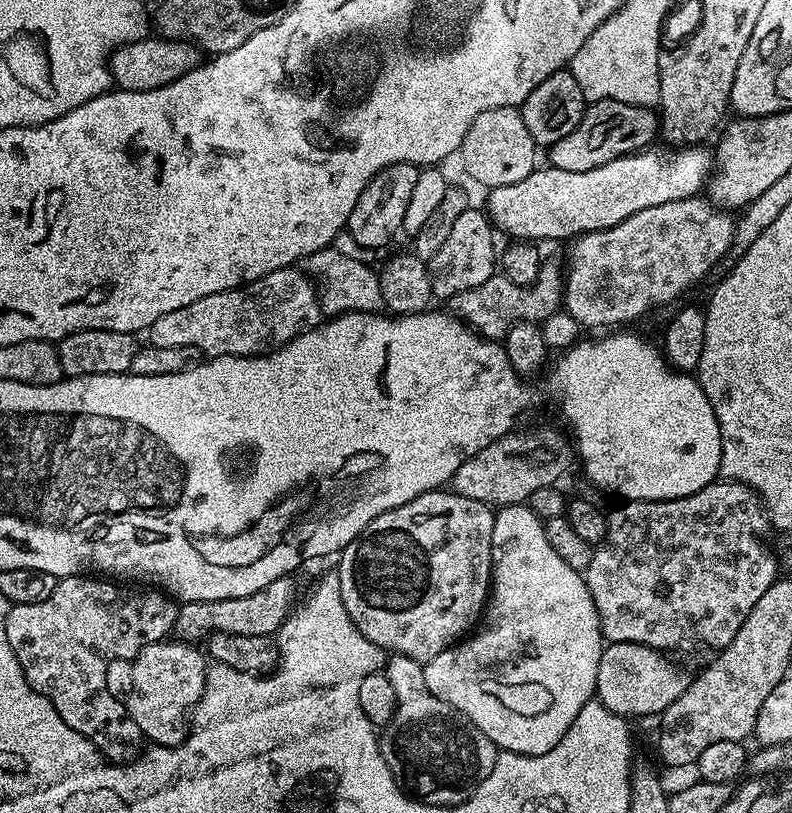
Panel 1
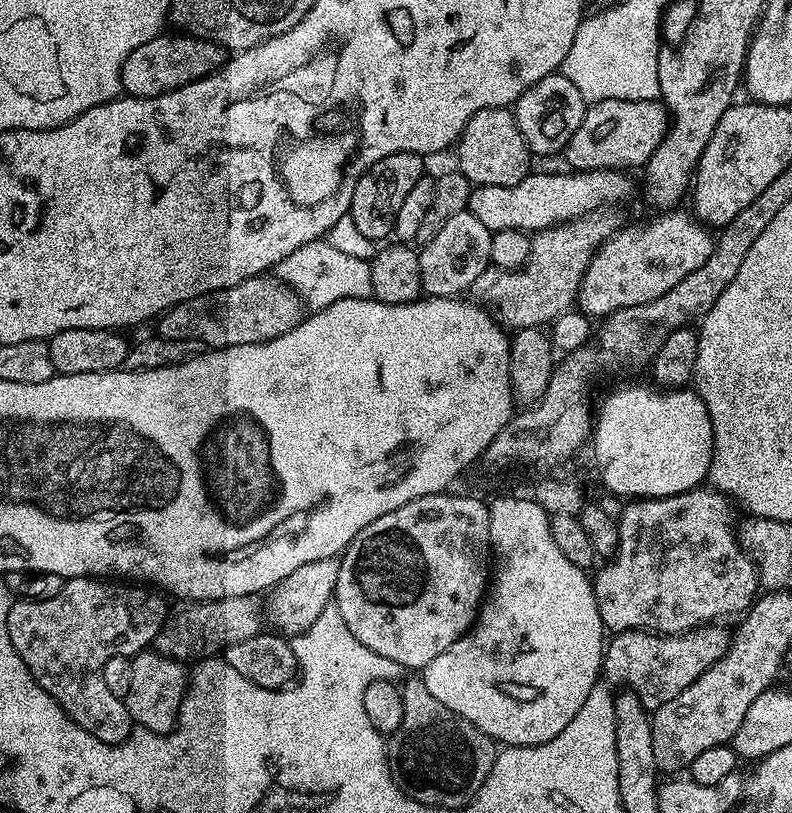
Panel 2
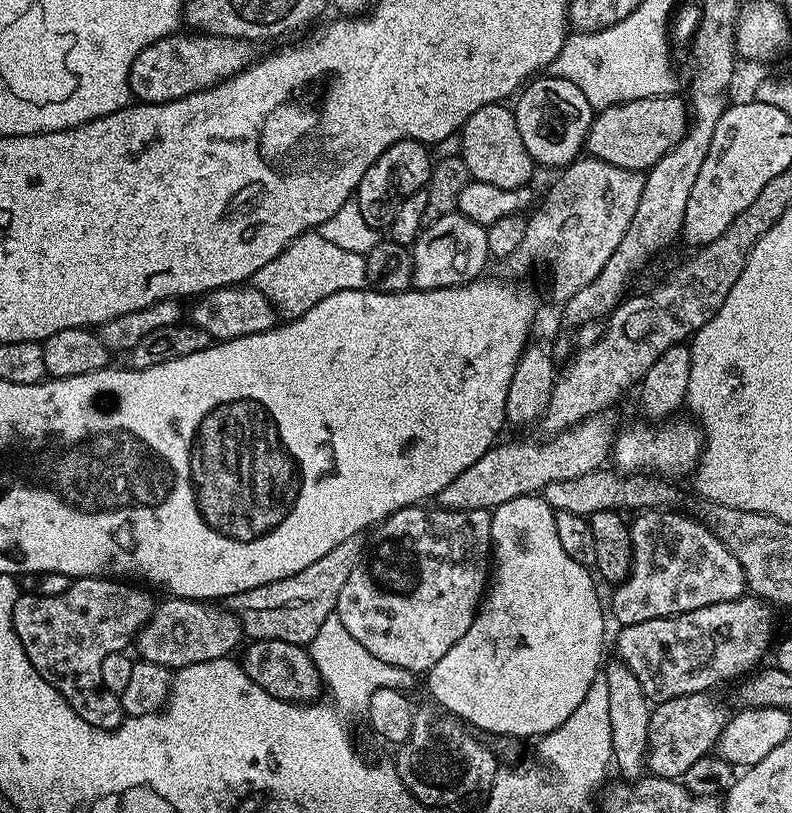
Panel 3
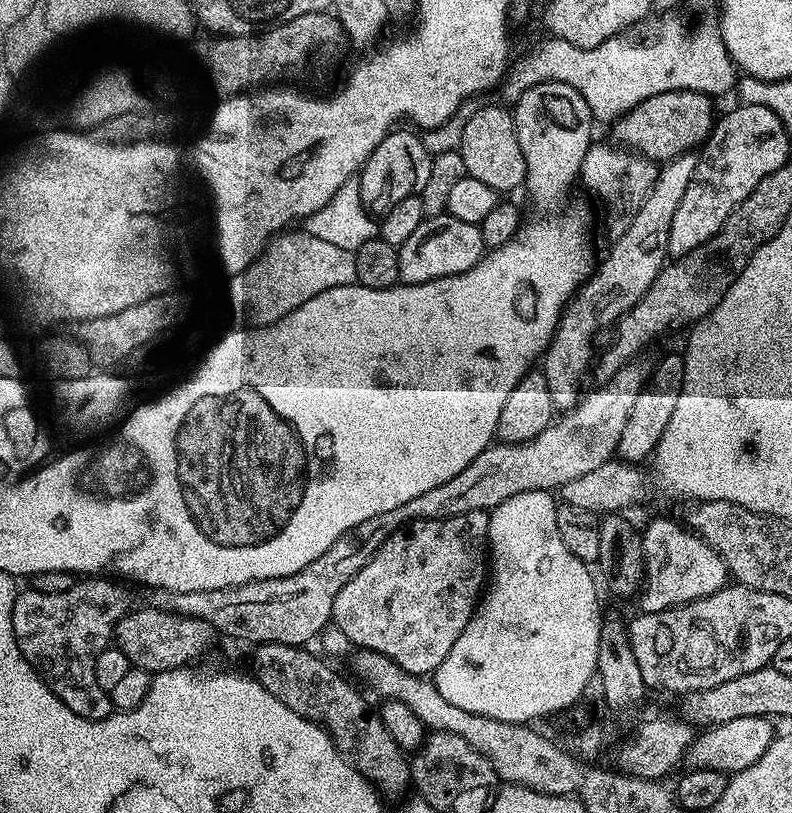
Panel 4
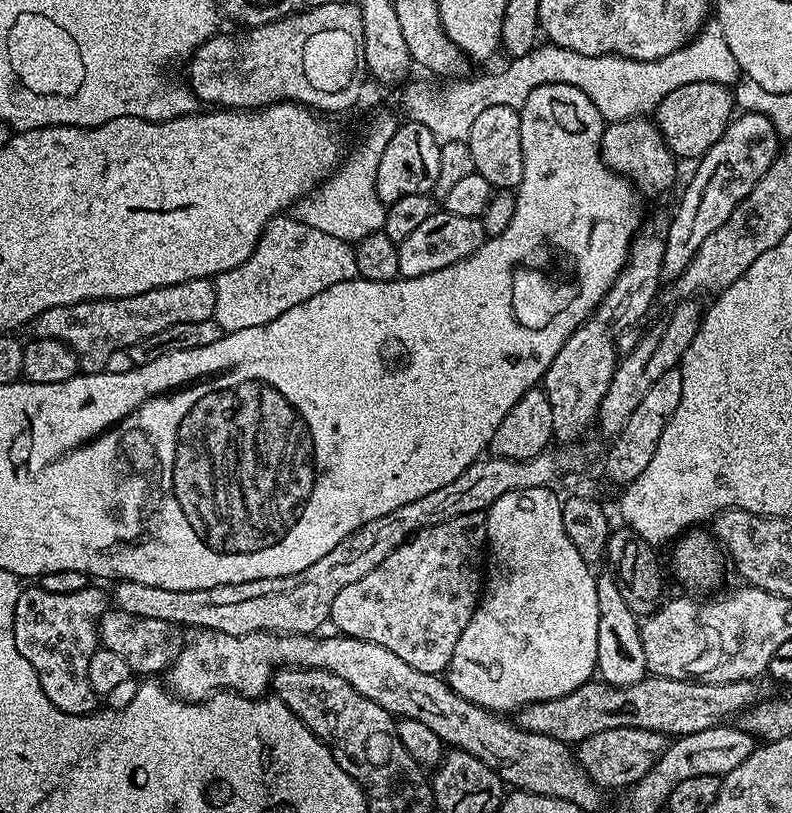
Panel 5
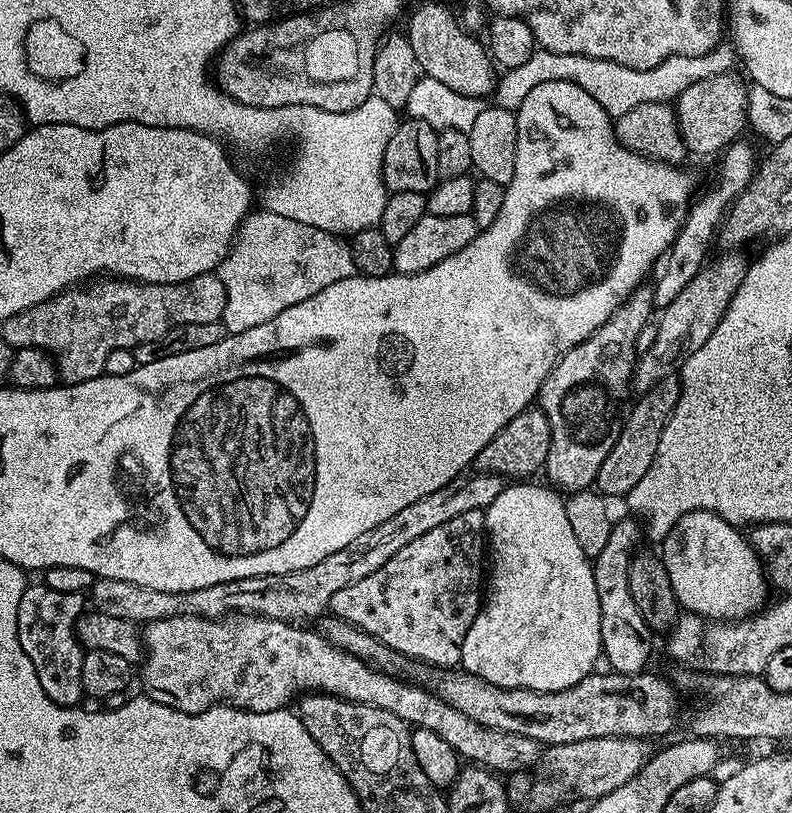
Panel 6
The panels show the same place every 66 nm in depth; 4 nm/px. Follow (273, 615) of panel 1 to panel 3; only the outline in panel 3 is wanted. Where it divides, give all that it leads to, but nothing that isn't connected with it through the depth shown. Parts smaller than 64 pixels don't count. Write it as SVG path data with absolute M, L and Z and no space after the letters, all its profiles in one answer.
M168 598L165 604L155 605L152 617L138 633L134 648L146 662L154 662L169 670L194 666L194 662L223 660L241 647L242 625L240 619L227 607L217 606L202 600L181 600Z

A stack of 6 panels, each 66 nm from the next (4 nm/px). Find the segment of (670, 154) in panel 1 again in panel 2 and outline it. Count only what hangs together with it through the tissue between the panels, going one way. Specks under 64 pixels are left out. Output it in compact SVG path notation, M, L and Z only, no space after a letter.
M595 168L593 172L563 171L533 171L514 186L482 184L473 187L466 210L492 233L498 230L522 230L535 234L543 228L552 228L555 224L565 224L568 220L578 220L581 216L616 206L612 204L622 203L632 192L632 180L628 177L631 175L624 170Z

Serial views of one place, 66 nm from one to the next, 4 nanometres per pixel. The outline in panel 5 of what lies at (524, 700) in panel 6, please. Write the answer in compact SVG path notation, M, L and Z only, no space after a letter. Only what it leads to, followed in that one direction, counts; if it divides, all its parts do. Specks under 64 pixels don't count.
M651 674L634 686L610 686L603 682L589 682L578 686L570 694L553 700L525 704L515 713L514 723L522 730L546 734L546 738L561 740L575 746L602 730L641 728L661 732L669 738L698 734L698 730L721 727L731 718L754 707L762 699L756 680L735 680L703 684L701 680L675 680Z

